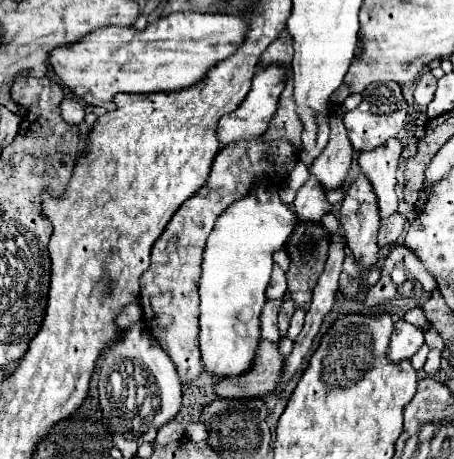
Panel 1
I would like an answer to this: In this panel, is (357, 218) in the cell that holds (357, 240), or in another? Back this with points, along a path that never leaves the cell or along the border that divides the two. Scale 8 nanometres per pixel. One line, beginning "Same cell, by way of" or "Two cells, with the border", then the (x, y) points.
Same cell, by way of (356, 229)

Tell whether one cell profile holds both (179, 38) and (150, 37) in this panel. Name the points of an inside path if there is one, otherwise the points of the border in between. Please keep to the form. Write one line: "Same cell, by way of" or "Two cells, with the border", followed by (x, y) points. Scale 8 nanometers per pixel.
Same cell, by way of (162, 35)

